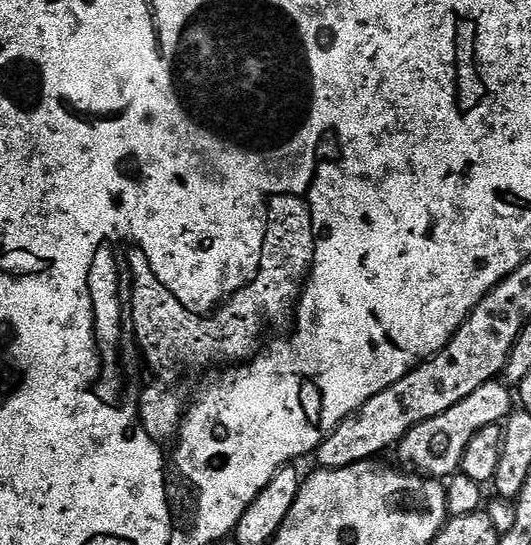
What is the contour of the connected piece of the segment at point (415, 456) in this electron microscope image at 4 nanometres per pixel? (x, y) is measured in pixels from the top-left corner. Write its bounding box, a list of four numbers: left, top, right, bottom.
[397,379,513,478]

